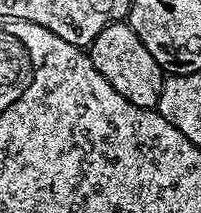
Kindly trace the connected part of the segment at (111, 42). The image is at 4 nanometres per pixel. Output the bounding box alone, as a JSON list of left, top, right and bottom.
[90,23,166,109]

